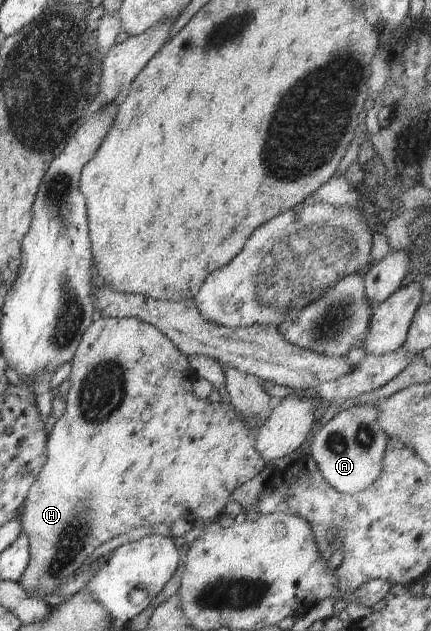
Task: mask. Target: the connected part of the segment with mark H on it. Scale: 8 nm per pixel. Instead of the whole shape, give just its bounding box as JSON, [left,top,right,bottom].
[19,317,266,599]

